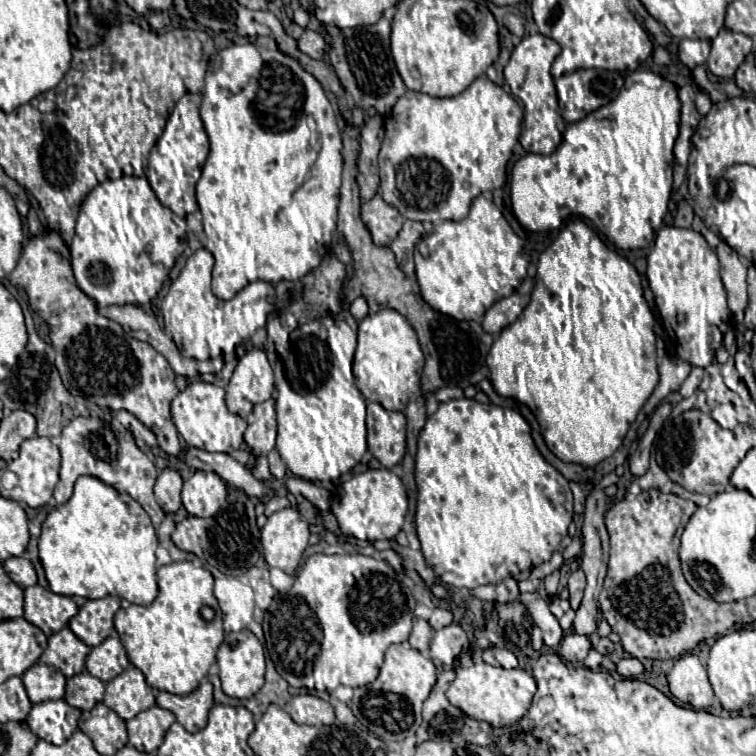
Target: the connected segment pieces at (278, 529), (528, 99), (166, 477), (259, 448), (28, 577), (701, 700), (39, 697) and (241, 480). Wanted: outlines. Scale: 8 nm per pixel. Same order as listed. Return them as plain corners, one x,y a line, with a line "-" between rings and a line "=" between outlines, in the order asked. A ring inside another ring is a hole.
287,507
273,513
261,529
265,561
285,573
295,573
309,543
309,535
309,523
299,511
=
539,33
527,35
513,49
509,63
503,69
505,81
511,87
511,95
515,95
515,99
519,99
523,105
523,133
519,137
519,143
523,145
523,149
527,153
549,155
557,149
557,145
562,141
562,132
557,128
557,125
558,122
560,122
559,125
562,125
564,121
559,113
553,77
549,73
551,63
559,55
559,51
561,51
561,47
553,39
539,35
=
163,469
155,483
155,499
165,513
177,513
181,509
181,475
173,469
=
269,399
265,403
259,403
253,407
253,413
247,417
247,431
245,431
245,443
249,445
251,453
261,457
269,455
269,451
275,447
275,435
277,435
277,421
275,421
275,401
=
11,557
3,563
5,567
5,573
9,573
9,577
21,585
23,589
25,587
31,587
37,583
37,575
35,575
35,569
31,565
31,561
27,557
=
683,655
675,661
667,681
673,697
681,703
693,709
707,709
713,705
715,693
709,683
707,669
701,665
697,655
=
35,663
23,673
23,685
29,693
31,703
41,703
49,699
63,699
65,695
65,677
59,669
53,669
45,663
=
189,447
185,449
185,461
199,471
217,473
229,487
239,489
249,497
263,499
269,495
269,487
227,453
209,453

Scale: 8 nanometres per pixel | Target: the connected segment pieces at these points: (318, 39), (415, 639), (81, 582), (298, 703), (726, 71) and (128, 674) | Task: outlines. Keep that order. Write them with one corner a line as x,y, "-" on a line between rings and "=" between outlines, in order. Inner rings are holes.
311,29
303,31
303,35
297,39
297,47
301,53
307,53
313,59
323,59
325,55
325,39
=
415,619
413,623
413,631
411,631
411,637
409,637
409,645
413,645
413,649
417,649
419,653
427,655
429,653
429,643
433,639
433,629
427,621
423,619
=
83,475
75,481
73,497
55,507
43,521
43,531
39,537
39,559
49,581
49,589
57,595
77,595
85,599
101,599
115,595
127,599
135,605
149,605
157,597
157,535
153,531
151,519
145,509
127,493
117,493
113,487
105,485
97,477
=
295,695
287,703
285,711
299,725
321,727
321,725
331,725
333,719
335,719
333,707
327,701
323,701
319,697
313,697
313,695
=
723,27
719,35
711,41
711,55
707,59
707,69
721,79
733,79
737,67
741,65
741,61
745,61
751,47
753,43
747,35
733,33
=
129,665
121,675
107,683
103,703
113,709
121,719
133,719
137,713
155,705
155,693
147,685
145,675

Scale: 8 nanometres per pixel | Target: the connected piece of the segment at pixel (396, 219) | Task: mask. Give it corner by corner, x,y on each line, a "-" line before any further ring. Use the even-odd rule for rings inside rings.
375,195
371,201
361,205
361,221
367,225
375,245
389,247
393,237
397,237
405,217
401,217
401,213
387,205
379,195

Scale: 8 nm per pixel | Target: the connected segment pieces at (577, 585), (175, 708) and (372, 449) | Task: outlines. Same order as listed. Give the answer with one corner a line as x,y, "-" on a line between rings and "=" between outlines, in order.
579,567
575,573
571,573
567,589
569,589
569,593
571,593
571,597
569,597
571,609
577,611
579,605
581,605
581,599
583,599
583,589
585,589
585,573
583,573
581,567
=
203,679
201,685
189,695
161,691
157,695
157,705
171,711
189,733
197,733
207,725
207,713
213,707
213,685
=
379,403
367,405
369,453
387,469
393,469
405,455
405,415
385,411

